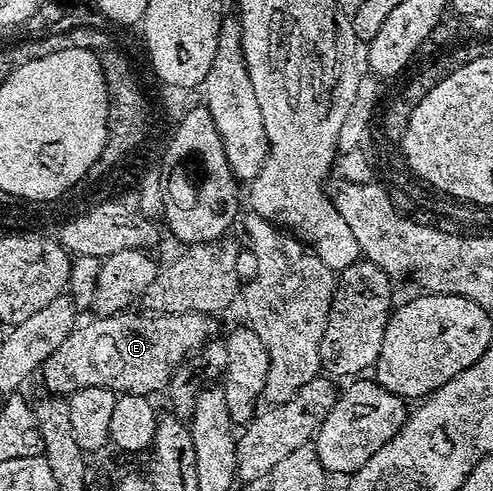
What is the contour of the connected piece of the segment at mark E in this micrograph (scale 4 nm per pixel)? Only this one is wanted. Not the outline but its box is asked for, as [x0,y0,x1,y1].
[39,310,213,398]

